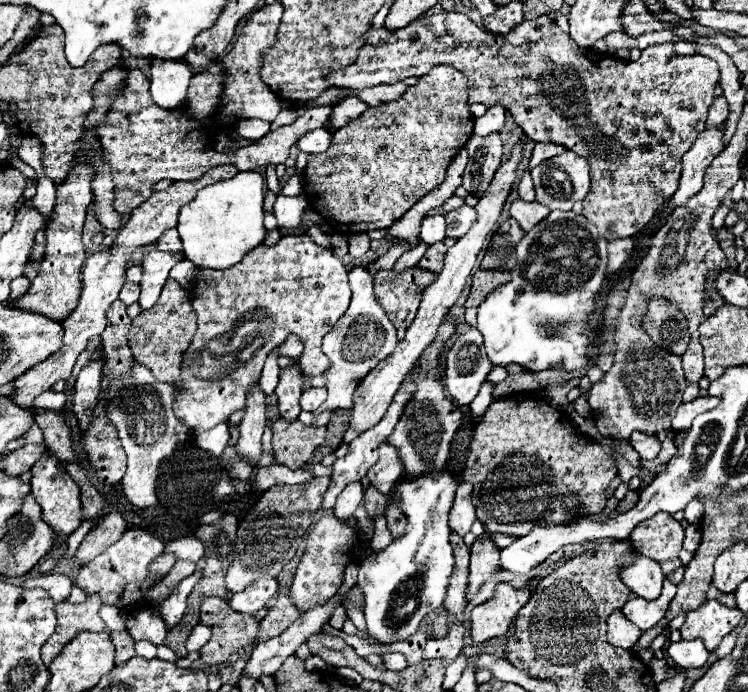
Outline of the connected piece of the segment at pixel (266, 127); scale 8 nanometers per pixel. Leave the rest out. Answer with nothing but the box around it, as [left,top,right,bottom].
[236,119,270,140]

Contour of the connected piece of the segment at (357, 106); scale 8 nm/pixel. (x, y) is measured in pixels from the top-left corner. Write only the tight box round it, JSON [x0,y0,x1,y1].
[326,96,368,132]

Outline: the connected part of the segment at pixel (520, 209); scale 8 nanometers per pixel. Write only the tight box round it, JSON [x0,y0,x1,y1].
[510,200,548,230]

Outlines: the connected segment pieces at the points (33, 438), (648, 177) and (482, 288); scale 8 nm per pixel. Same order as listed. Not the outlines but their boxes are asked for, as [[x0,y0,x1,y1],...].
[[8,424,44,450],[324,12,720,240],[466,270,510,308]]

